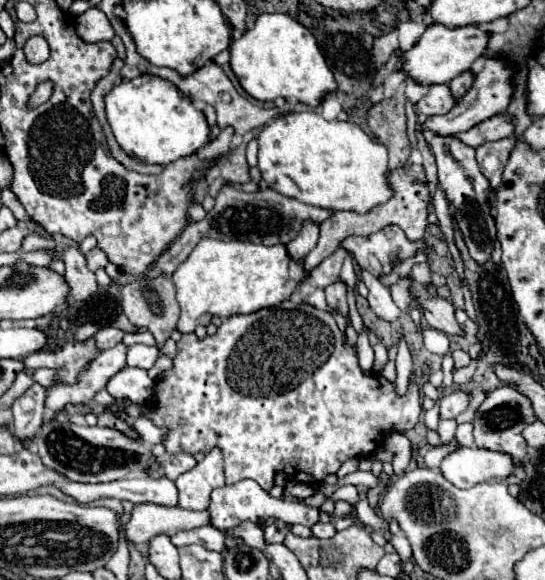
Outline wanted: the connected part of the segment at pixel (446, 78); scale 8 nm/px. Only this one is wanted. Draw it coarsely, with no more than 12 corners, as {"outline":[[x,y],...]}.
{"outline":[[432,24],[402,54],[422,84],[450,82],[488,46],[478,26]]}

